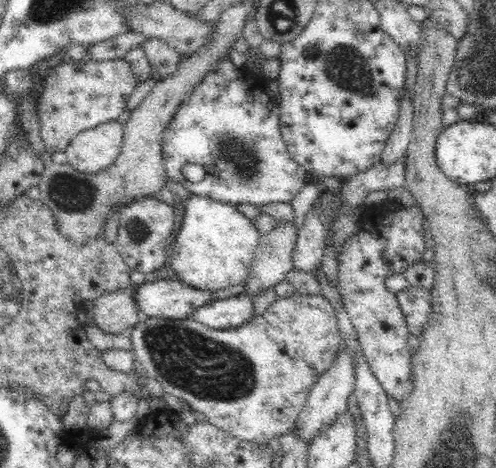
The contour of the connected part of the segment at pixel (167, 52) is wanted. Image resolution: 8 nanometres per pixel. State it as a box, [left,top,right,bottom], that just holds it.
[142,37,181,81]

